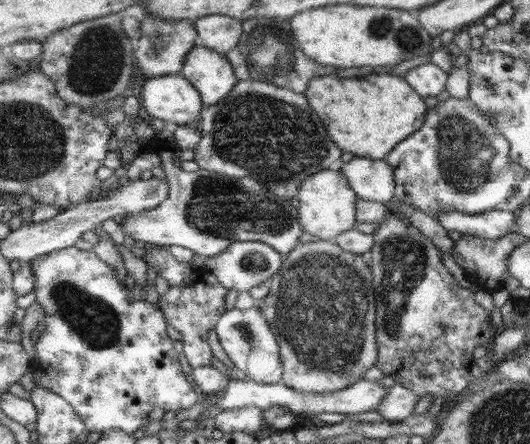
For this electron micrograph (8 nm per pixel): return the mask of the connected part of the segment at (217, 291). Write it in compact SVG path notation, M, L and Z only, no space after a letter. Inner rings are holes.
M192 273L181 287L169 286L167 293L158 296L160 308L167 321L182 335L184 341L182 352L193 369L211 366L211 359L215 358L211 353L209 343L207 343L207 337L209 337L209 331L215 330L219 319L228 310L227 293L229 290L215 276Z

